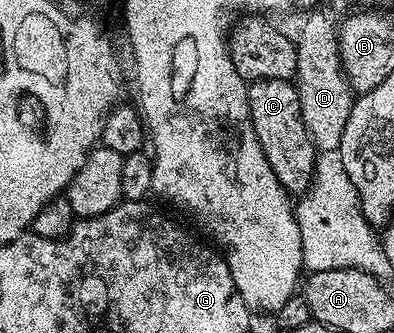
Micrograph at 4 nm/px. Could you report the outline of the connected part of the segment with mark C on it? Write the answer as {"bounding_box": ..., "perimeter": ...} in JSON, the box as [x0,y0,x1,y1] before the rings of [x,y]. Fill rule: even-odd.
{"bounding_box":[248,80,315,194],"perimeter":[[[254,80],[252,83],[248,85],[249,89],[249,117],[251,118],[251,122],[253,123],[253,129],[255,130],[255,138],[259,140],[259,146],[263,150],[263,154],[267,158],[267,162],[271,166],[271,170],[275,170],[275,174],[279,178],[279,182],[283,187],[285,187],[285,191],[290,194],[300,194],[305,191],[306,188],[309,187],[309,180],[313,176],[313,162],[315,159],[315,149],[313,147],[313,142],[311,138],[308,136],[307,130],[304,128],[303,118],[300,114],[300,104],[299,104],[299,94],[297,93],[297,86],[295,83],[290,82],[288,80]]]}

